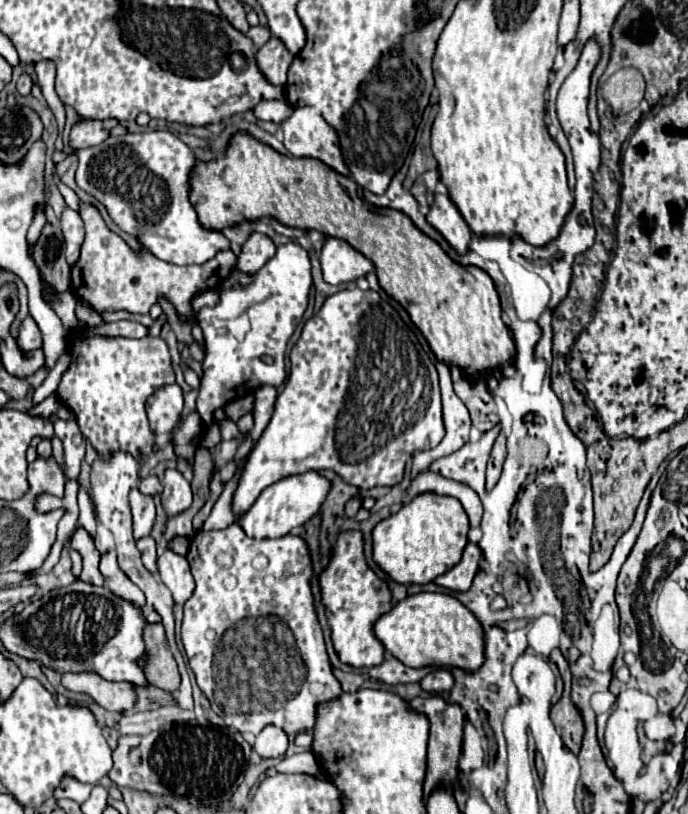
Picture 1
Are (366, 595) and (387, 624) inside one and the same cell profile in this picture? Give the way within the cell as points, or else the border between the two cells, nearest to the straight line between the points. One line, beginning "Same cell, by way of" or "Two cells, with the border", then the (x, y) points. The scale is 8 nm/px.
Two cells, with the border (386, 653), (384, 646), (374, 635), (372, 627), (384, 613), (388, 613), (392, 609), (393, 604)

